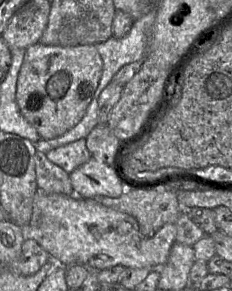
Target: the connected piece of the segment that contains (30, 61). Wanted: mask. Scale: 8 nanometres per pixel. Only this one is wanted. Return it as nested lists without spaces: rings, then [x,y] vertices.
[[[39,42],[25,49],[16,101],[20,113],[36,129],[40,139],[59,137],[81,121],[98,87],[102,64],[92,44],[62,47]]]

